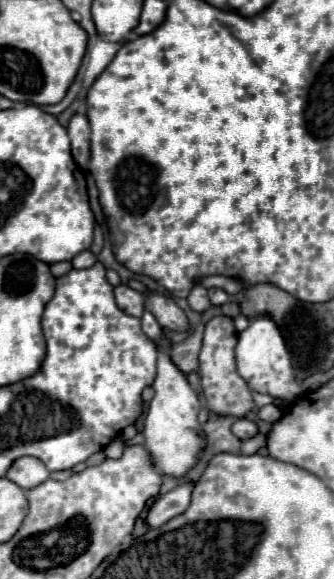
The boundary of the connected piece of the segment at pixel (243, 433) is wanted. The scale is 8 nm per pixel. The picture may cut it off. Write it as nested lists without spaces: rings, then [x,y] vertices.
[[[237,420],[233,424],[233,434],[239,438],[239,440],[249,440],[257,434],[257,424],[255,422],[245,422],[245,420]]]

